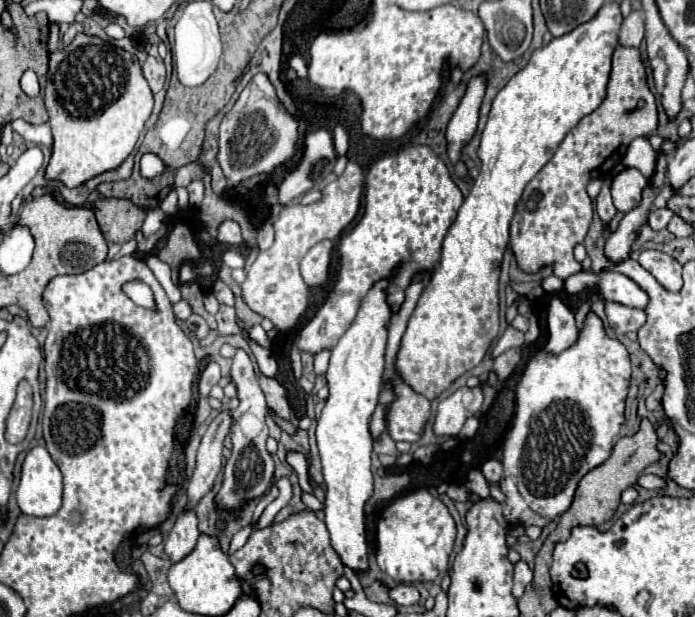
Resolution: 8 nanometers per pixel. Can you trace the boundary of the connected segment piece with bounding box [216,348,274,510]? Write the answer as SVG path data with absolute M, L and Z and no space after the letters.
M238 348L232 364L232 382L238 388L238 400L240 406L232 412L232 428L230 428L230 438L232 438L232 456L226 462L224 468L224 484L216 496L216 502L224 508L230 510L240 510L244 502L250 498L258 498L270 488L270 478L274 474L274 460L270 452L266 450L266 438L268 438L268 426L266 426L266 400L264 392L258 384L258 374L254 370L254 362L248 356L246 350Z

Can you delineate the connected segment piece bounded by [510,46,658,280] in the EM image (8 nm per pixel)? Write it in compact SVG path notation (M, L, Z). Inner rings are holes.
M618 46L612 58L606 100L598 110L594 110L594 114L582 118L582 122L568 132L550 162L526 184L524 194L516 204L516 212L510 222L510 246L522 270L538 272L552 264L554 274L562 280L582 272L582 264L574 260L574 246L584 242L594 216L586 184L594 174L604 174L616 166L636 136L654 134L656 128L658 106L646 84L640 50ZM638 100L646 100L646 106L638 108Z

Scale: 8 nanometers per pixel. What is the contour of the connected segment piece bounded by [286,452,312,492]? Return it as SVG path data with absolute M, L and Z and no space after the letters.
M287 452L286 461L297 474L300 488L304 492L312 492L312 488L308 484L308 466L306 466L304 456L298 454L298 452Z

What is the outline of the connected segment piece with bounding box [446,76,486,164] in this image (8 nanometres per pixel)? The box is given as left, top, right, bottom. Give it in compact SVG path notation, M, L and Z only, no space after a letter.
M474 76L466 88L466 94L460 102L460 106L456 108L452 120L448 122L446 128L446 138L448 138L448 158L452 164L456 164L460 160L460 150L462 146L474 136L476 132L476 124L478 124L478 110L482 104L482 96L484 96L484 78L482 76Z

